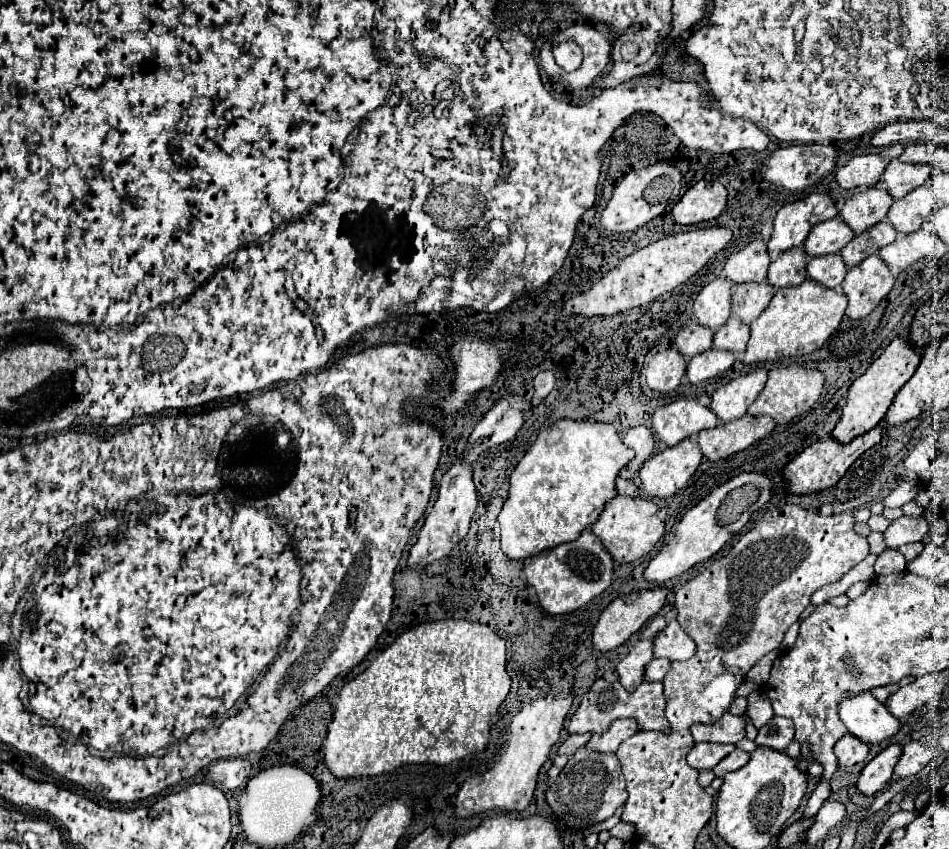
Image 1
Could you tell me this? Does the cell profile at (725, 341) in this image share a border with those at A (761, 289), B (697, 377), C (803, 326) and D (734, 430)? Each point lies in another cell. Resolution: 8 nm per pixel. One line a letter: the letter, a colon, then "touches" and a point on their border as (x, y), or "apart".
A: touches (739, 319)
B: touches (725, 350)
C: touches (747, 341)
D: apart

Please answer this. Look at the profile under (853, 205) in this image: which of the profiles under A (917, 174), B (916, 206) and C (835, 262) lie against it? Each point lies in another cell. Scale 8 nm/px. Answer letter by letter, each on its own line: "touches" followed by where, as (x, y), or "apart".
A: touches (890, 194)
B: touches (888, 210)
C: apart

